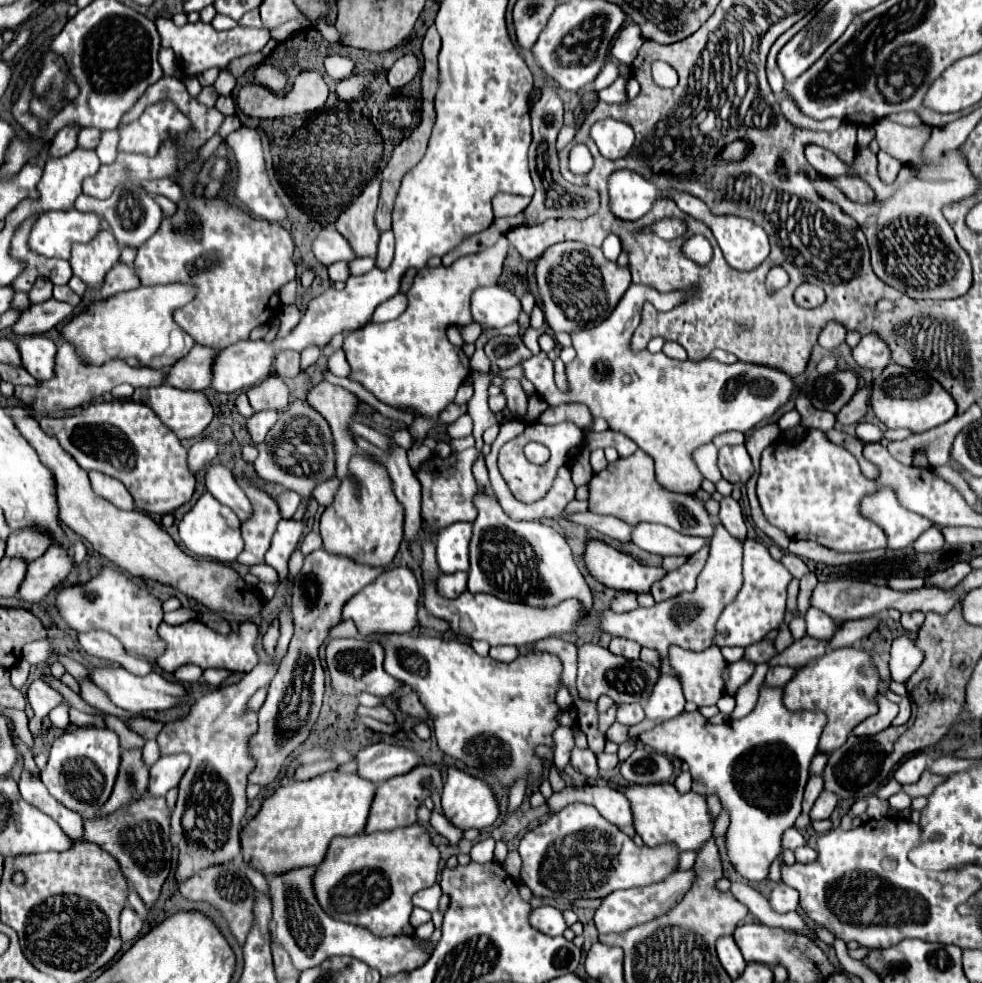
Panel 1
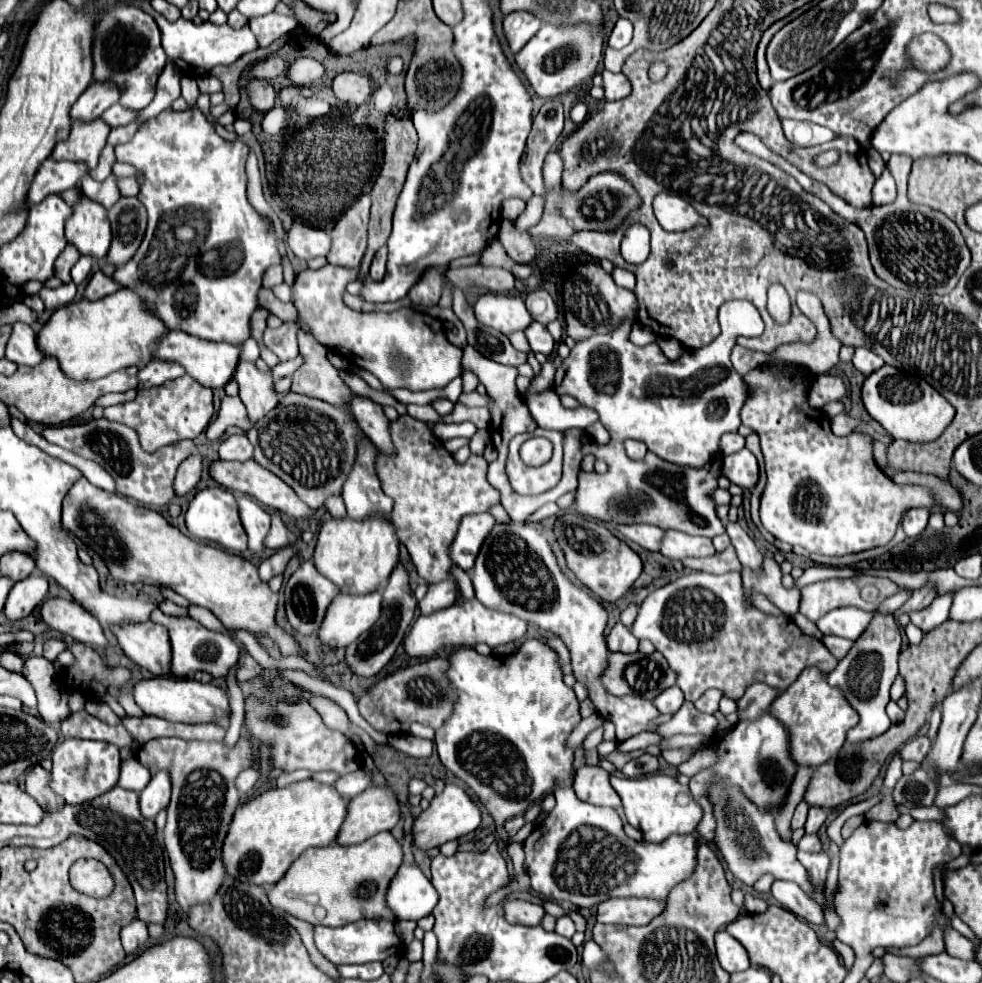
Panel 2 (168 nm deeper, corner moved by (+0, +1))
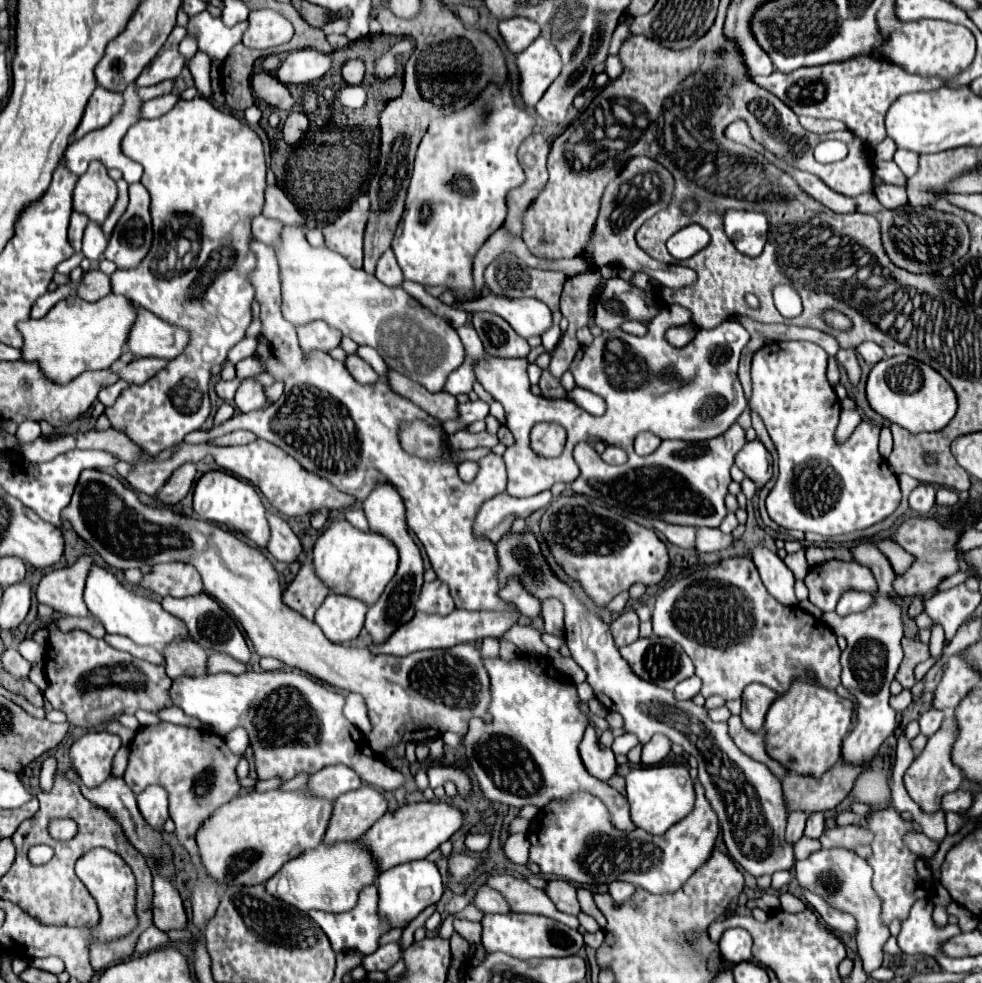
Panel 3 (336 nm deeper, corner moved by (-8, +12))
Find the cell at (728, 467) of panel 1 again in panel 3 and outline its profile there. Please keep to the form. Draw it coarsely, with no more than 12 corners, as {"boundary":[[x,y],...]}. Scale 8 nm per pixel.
{"boundary":[[760,440],[746,442],[736,466],[756,484],[772,478],[770,454]]}

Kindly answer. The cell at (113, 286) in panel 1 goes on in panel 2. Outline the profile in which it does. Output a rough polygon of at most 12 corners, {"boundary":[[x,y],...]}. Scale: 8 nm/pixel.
{"boundary":[[102,271],[90,277],[86,299],[96,301],[122,289]]}

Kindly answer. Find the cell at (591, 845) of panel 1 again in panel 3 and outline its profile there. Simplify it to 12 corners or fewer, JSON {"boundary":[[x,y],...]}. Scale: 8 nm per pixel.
{"boundary":[[584,792],[530,822],[528,864],[582,886],[676,892],[708,860],[718,816],[662,836],[612,828]]}

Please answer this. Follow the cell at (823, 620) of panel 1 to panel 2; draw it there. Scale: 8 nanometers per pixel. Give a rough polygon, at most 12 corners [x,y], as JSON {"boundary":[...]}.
{"boundary":[[856,607],[830,611],[816,627],[824,635],[856,641],[872,613]]}

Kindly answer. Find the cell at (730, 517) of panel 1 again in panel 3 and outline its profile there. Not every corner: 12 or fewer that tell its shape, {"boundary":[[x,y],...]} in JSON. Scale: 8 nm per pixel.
{"boundary":[[768,548],[752,560],[770,596],[798,606],[794,574]]}

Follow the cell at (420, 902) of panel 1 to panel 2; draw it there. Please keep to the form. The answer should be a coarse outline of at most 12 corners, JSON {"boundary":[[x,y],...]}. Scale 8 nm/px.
{"boundary":[[414,863],[392,879],[388,905],[396,919],[418,921],[432,913],[438,893]]}

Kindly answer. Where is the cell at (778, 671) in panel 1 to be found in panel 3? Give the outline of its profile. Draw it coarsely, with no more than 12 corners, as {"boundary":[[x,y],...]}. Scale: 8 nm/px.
{"boundary":[[762,684],[742,694],[742,724],[760,732],[778,694]]}

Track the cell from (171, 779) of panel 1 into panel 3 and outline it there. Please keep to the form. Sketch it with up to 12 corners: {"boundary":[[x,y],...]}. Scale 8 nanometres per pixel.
{"boundary":[[160,786],[138,794],[138,808],[152,828],[168,820],[168,794]]}

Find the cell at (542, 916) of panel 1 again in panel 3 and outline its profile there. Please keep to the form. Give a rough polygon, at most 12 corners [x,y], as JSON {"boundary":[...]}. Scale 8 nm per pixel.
{"boundary":[[482,886],[472,904],[482,912],[508,912],[502,894]]}

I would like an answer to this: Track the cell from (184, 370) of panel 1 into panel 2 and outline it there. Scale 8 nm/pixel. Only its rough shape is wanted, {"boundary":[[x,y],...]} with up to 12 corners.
{"boundary":[[154,359],[138,371],[140,387],[150,389],[186,375],[172,361]]}

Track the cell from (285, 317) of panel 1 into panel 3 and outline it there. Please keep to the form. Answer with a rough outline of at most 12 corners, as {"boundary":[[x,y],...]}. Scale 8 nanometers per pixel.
{"boundary":[[248,356],[236,364],[240,380],[262,374],[260,360]]}

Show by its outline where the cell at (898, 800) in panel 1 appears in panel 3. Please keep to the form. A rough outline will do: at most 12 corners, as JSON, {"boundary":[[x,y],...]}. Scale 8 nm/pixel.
{"boundary":[[954,718],[928,738],[904,776],[910,798],[932,814],[964,776],[950,760]]}

